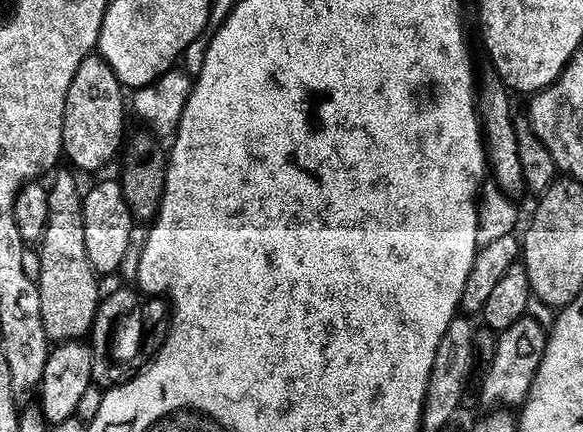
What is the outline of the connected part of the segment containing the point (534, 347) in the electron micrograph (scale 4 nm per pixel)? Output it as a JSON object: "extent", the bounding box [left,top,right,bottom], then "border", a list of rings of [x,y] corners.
{"extent":[481,316,549,408],"border":[[[526,316],[501,332],[496,340],[497,351],[493,354],[493,363],[489,366],[481,398],[489,408],[520,408],[524,406],[535,384],[535,376],[543,364],[543,356],[549,343],[546,327],[541,327],[533,316]]]}

